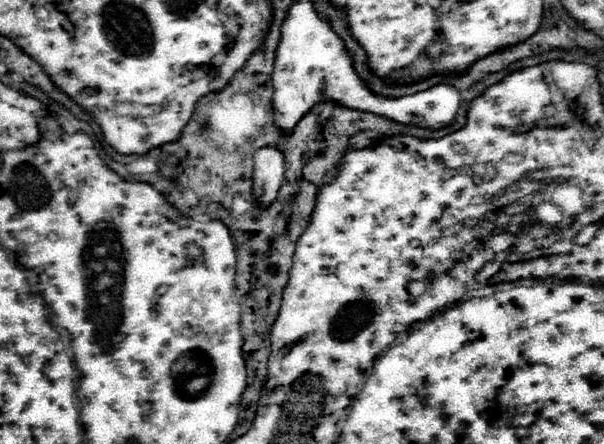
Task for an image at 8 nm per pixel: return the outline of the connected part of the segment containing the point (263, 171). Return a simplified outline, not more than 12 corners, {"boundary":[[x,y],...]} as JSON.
{"boundary":[[263,146],[253,160],[253,194],[269,206],[285,178],[285,156]]}

